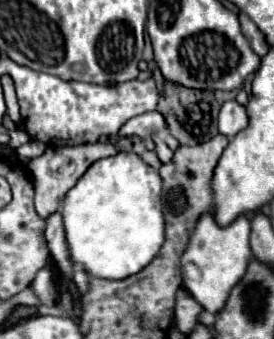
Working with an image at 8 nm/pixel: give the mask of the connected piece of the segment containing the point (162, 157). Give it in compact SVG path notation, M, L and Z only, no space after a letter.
M154 134L154 136L152 136L152 142L154 142L154 146L156 146L154 150L156 150L156 154L158 154L158 160L160 160L160 162L168 162L168 160L172 158L172 154L174 154L174 152L166 146L166 142L164 142L158 134Z

